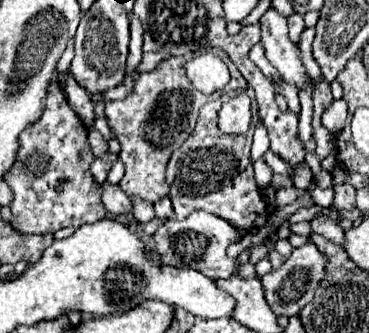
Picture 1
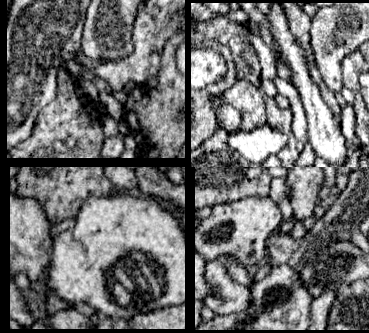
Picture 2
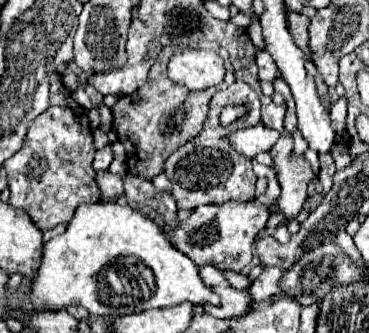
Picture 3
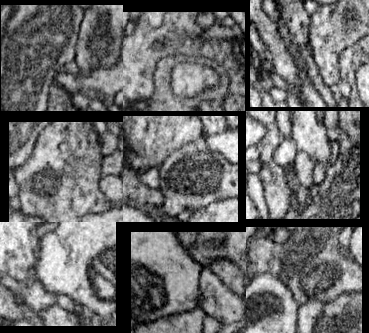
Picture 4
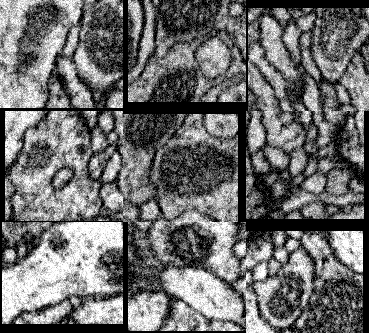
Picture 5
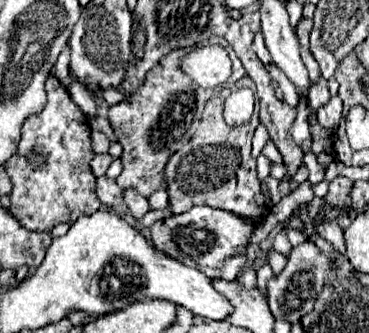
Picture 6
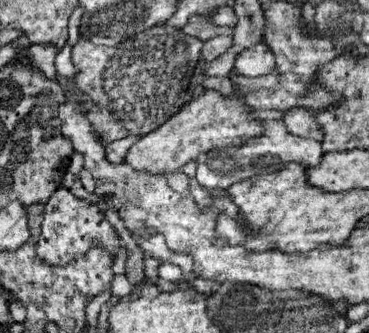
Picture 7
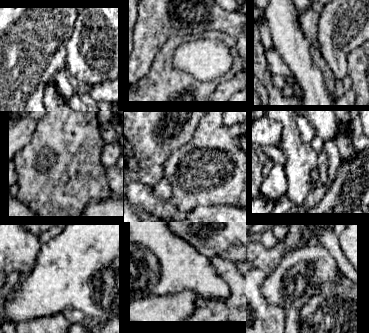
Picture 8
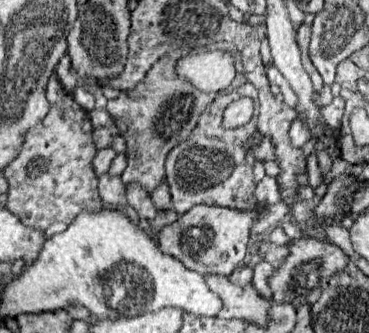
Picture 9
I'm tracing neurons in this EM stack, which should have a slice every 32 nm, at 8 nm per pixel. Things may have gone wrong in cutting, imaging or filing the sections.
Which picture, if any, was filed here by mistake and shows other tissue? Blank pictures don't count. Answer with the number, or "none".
7

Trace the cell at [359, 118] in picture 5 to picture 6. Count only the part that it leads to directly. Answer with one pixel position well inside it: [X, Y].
[364, 127]

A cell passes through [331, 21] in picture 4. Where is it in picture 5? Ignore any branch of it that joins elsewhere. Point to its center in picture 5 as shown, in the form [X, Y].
[340, 28]

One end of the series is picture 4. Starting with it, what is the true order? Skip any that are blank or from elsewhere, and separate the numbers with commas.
4, 2, 3, 8, 9, 6, 1, 5

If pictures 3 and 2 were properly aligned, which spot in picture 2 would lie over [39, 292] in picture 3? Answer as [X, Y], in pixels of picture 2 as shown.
[48, 289]

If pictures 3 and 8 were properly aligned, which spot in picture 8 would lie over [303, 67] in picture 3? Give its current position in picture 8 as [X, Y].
[311, 61]

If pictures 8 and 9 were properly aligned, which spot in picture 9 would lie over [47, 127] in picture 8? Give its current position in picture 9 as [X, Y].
[37, 138]

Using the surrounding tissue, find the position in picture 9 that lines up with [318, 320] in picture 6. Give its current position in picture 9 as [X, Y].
[324, 308]

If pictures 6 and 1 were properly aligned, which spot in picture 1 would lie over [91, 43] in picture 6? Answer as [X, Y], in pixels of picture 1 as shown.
[92, 47]

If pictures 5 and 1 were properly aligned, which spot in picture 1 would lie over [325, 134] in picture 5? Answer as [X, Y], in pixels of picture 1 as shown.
[323, 142]

